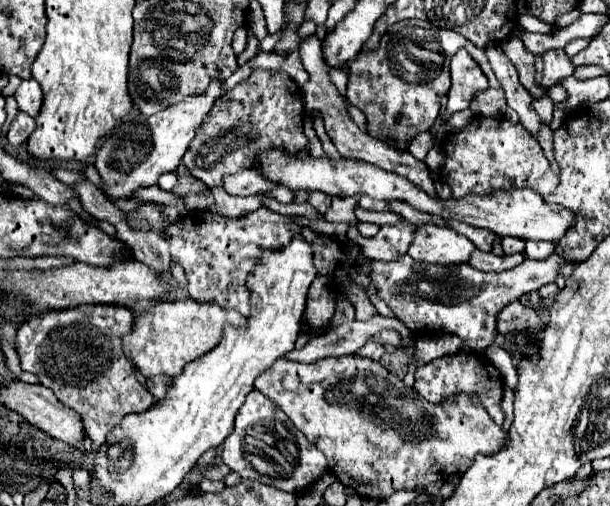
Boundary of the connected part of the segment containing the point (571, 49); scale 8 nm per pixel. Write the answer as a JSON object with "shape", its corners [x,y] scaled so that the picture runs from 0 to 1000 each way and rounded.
{"shape":[[[952,75],[952,79],[936,79],[923,99],[926,99],[926,107],[936,115],[936,111],[943,111],[946,103],[952,103],[956,95],[962,95],[966,91],[966,79],[969,75]]]}

